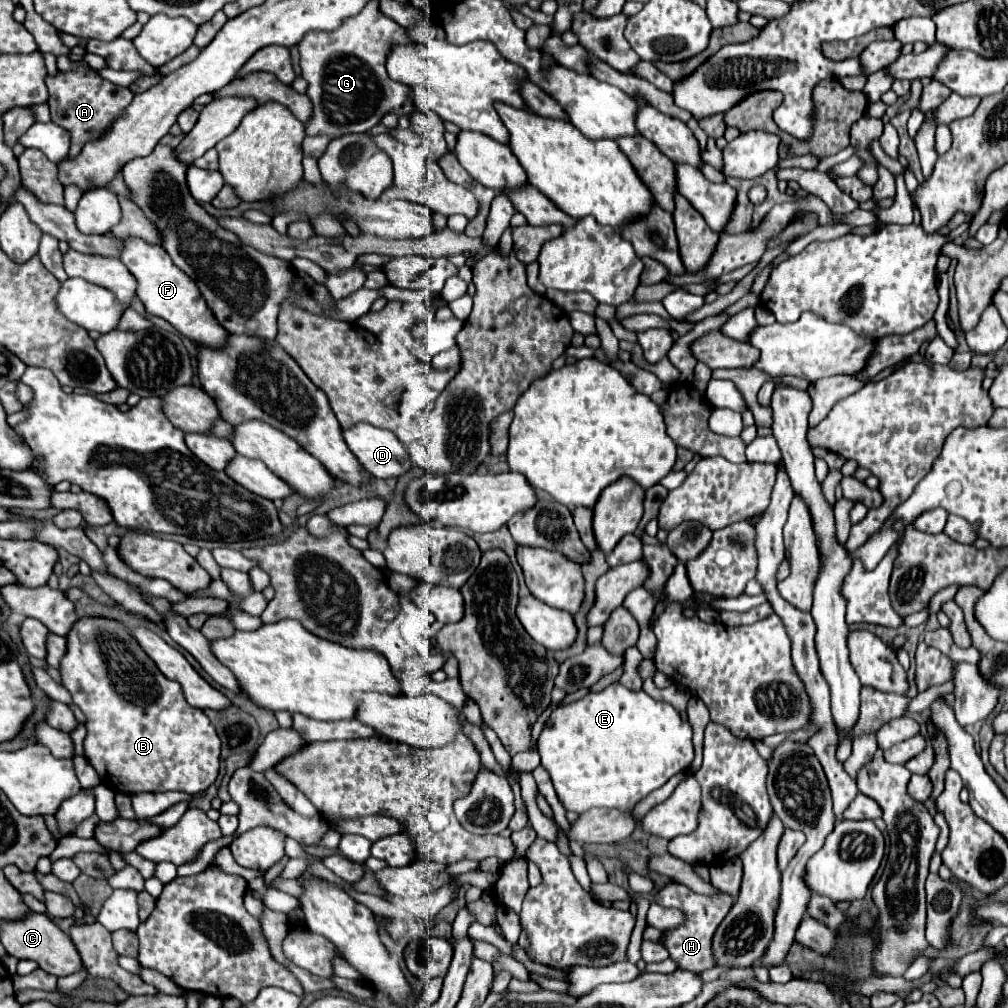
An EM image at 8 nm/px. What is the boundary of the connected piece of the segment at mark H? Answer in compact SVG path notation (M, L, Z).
M672 883L672 885L664 887L654 899L662 907L676 907L686 913L684 925L664 933L664 947L670 951L670 957L680 965L680 969L700 973L700 971L716 967L716 959L712 957L712 937L714 937L718 925L724 921L724 917L732 909L734 899L726 893L704 897L680 883Z

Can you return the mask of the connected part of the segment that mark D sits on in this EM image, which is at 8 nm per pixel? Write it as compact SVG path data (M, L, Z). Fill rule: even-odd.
M362 421L344 429L342 437L362 469L374 478L398 478L412 467L406 447L392 431L378 429Z

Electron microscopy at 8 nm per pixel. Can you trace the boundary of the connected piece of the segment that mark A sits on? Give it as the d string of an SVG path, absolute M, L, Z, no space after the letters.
M78 67L72 71L59 71L58 75L48 75L46 87L50 93L48 105L50 105L52 121L64 127L66 131L70 131L70 137L72 137L70 157L72 159L82 151L84 143L100 137L106 131L106 127L110 127L116 121L116 117L130 105L134 97L134 93L128 87L118 87L102 79L90 67Z

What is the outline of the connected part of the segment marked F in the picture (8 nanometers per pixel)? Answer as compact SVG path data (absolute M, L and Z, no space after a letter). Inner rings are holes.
M126 237L122 243L120 261L136 277L136 281L138 281L136 295L140 297L140 301L144 303L144 307L150 315L166 319L174 329L178 329L182 335L186 335L194 343L202 343L208 347L224 345L228 331L220 329L220 323L212 317L212 311L208 309L206 301L202 299L196 283L182 269L178 269L172 263L168 253L160 245L148 243L140 237Z

